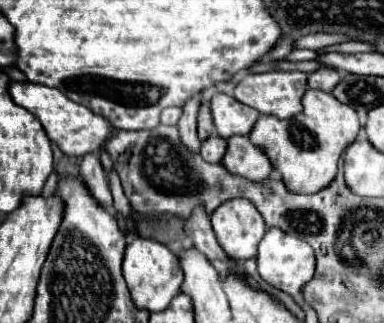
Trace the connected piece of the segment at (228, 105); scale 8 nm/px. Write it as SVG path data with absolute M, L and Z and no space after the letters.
M216 93L210 99L212 117L216 125L216 133L224 139L232 135L248 135L258 119L258 111L240 103L236 97L226 93Z

